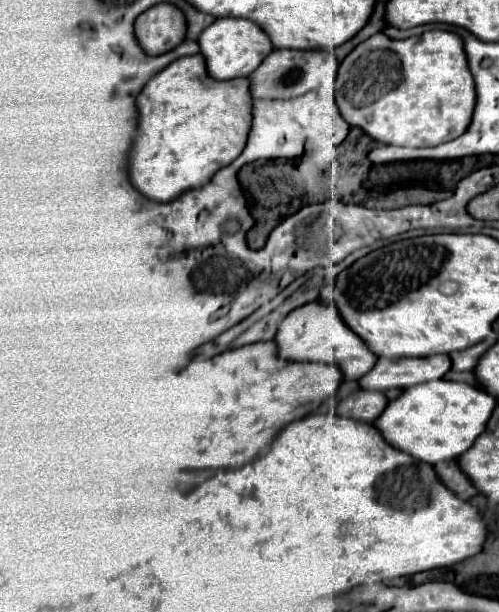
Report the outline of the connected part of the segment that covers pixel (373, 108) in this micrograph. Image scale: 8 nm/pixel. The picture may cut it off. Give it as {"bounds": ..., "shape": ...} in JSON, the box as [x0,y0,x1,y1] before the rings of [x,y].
{"bounds":[336,30,476,146],"shape":[[[430,30],[406,40],[392,40],[386,34],[374,34],[360,42],[340,64],[336,78],[336,102],[352,126],[360,126],[374,140],[394,146],[438,146],[462,136],[474,114],[476,88],[468,68],[462,38],[446,30]]]}

